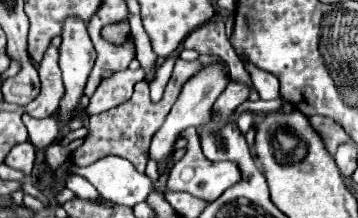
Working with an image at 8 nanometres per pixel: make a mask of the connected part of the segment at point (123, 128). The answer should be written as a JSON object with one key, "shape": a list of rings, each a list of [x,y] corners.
{"shape":[[[200,55],[196,61],[184,61],[184,59],[176,59],[176,71],[172,73],[170,77],[170,83],[164,91],[164,97],[160,103],[152,103],[150,101],[150,95],[148,95],[148,83],[146,81],[140,81],[136,83],[136,89],[134,89],[134,95],[130,101],[114,107],[114,109],[108,109],[104,113],[98,113],[98,115],[92,115],[92,127],[88,129],[88,137],[84,141],[82,147],[78,147],[74,151],[74,163],[76,165],[92,165],[94,161],[106,157],[106,155],[118,155],[118,157],[124,157],[128,159],[138,171],[144,171],[146,169],[146,159],[148,159],[148,147],[150,147],[150,139],[152,135],[160,129],[160,125],[164,123],[170,107],[174,105],[182,85],[204,65],[204,63],[210,63],[210,61],[216,61],[220,57],[214,57],[214,55]]]}

